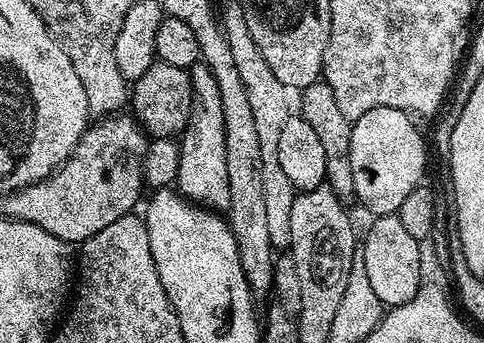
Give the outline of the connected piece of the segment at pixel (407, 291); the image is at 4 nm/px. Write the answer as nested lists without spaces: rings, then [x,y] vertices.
[[[396,214],[378,216],[370,219],[369,229],[359,244],[363,254],[363,262],[367,266],[367,275],[379,302],[389,308],[403,306],[403,302],[411,302],[421,288],[421,248],[422,245],[404,228]]]

